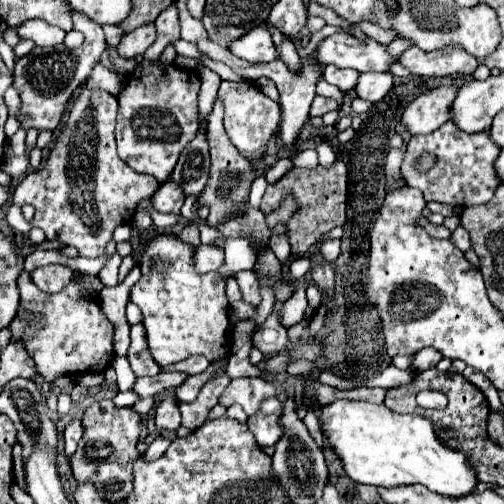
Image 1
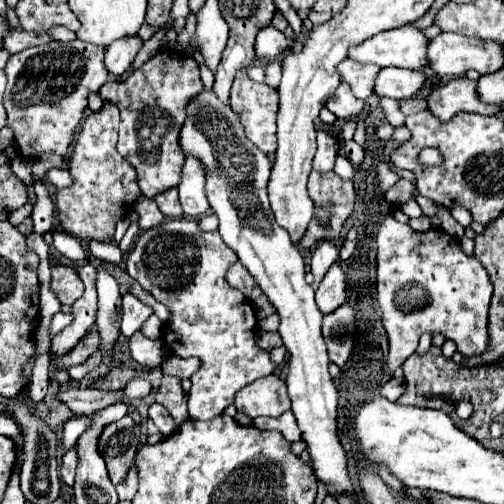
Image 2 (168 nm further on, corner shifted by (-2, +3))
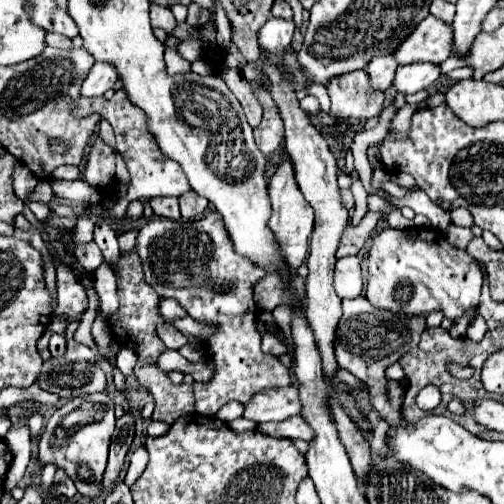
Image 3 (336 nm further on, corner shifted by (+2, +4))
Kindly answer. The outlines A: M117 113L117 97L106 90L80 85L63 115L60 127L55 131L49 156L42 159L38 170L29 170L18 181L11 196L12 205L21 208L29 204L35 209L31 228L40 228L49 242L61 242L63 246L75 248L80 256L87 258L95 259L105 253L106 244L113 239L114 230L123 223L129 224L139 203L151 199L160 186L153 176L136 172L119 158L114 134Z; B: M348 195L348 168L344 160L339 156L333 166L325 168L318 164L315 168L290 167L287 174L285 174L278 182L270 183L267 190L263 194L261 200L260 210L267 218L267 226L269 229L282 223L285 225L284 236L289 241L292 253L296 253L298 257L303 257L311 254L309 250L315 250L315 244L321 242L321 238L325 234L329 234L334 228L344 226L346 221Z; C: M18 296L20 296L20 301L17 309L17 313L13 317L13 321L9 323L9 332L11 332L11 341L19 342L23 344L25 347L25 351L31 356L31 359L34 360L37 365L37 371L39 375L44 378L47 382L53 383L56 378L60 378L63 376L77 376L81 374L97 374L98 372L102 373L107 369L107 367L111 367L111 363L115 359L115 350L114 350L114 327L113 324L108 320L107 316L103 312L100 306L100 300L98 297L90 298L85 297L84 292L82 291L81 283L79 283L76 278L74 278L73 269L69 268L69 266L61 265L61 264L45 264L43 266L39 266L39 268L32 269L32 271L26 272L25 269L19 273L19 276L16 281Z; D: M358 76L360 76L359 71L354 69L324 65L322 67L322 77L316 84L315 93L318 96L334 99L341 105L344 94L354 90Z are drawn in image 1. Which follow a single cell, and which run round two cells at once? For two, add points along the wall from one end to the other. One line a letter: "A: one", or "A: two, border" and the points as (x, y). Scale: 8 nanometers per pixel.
A: one
B: two, border (266, 215), (290, 196), (297, 203), (297, 209), (285, 224)
C: two, border (30, 273), (32, 281), (47, 293), (58, 291), (73, 276)
D: two, border (322, 76), (329, 84), (335, 85), (344, 93)

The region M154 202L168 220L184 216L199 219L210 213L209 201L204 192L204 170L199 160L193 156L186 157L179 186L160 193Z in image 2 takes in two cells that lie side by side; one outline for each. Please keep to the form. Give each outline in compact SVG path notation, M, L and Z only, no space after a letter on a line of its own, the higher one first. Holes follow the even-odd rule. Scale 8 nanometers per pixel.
M186 157L182 169L182 180L176 189L184 216L187 218L199 219L211 212L207 194L204 192L204 170L195 157Z
M176 188L168 189L167 192L160 193L159 196L154 198L154 202L158 205L159 212L166 219L172 220L184 217L184 211L181 208L178 190Z

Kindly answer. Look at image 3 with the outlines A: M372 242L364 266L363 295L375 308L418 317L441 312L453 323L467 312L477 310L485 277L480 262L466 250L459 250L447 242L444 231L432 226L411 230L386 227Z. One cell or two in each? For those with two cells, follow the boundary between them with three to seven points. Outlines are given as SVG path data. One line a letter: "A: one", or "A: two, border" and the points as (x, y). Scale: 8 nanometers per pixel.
A: one

